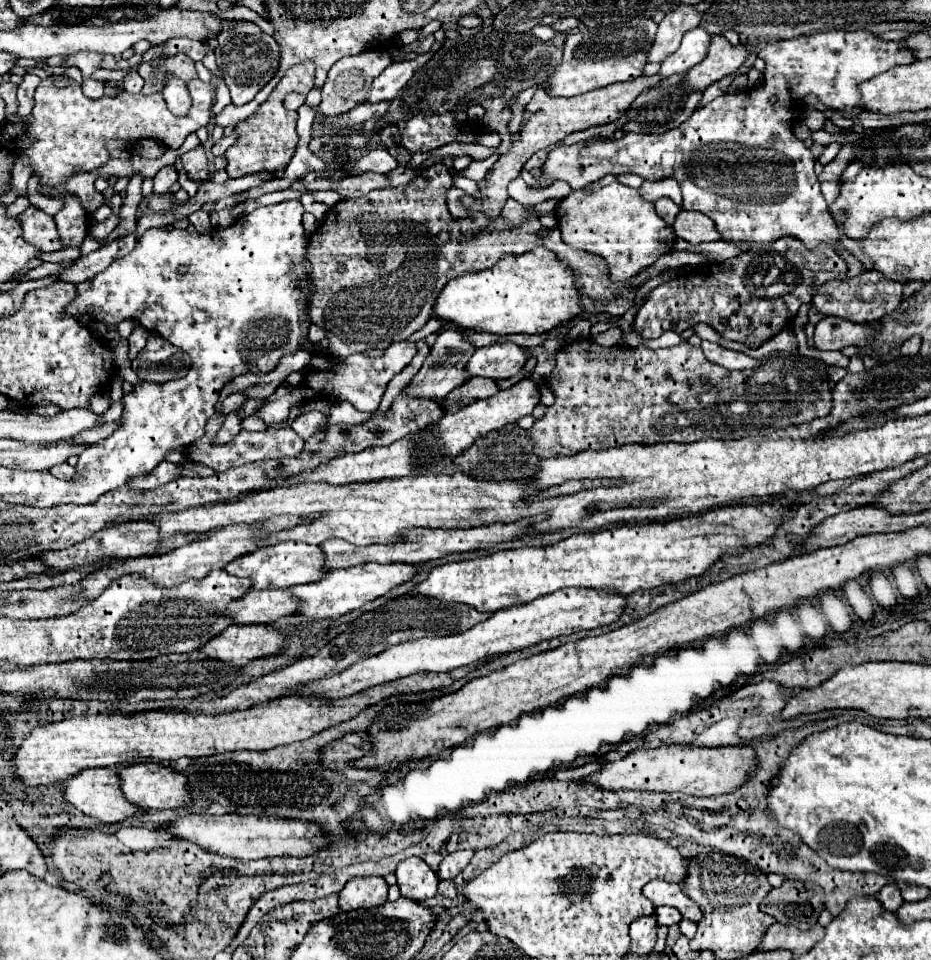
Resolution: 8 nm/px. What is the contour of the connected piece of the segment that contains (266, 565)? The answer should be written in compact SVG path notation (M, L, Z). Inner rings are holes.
M284 541L268 549L260 549L260 553L250 553L248 557L240 557L240 561L232 561L232 565L228 565L226 569L226 573L230 575L252 579L254 589L286 589L292 585L312 583L312 581L320 581L326 571L328 569L324 565L322 547L300 541Z

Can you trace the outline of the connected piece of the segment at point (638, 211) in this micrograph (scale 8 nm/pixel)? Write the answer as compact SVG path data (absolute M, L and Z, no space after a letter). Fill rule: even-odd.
M618 181L592 195L572 191L560 201L556 219L566 244L596 253L608 261L612 281L628 281L674 247L674 229L670 229L664 219L656 215L654 203L640 199L636 189L620 185Z

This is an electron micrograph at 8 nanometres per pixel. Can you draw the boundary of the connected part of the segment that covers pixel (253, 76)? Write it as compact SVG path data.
M236 21L236 25L224 29L224 33L220 33L218 37L218 47L214 53L234 105L244 105L252 101L256 93L274 77L280 65L280 47L276 39L266 35L258 25L250 21Z

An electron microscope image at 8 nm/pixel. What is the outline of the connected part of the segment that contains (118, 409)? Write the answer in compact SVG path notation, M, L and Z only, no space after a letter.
M118 401L116 405L112 405L106 413L102 413L98 419L102 421L102 423L114 423L114 421L118 421L120 419L120 415L122 415L122 403Z

